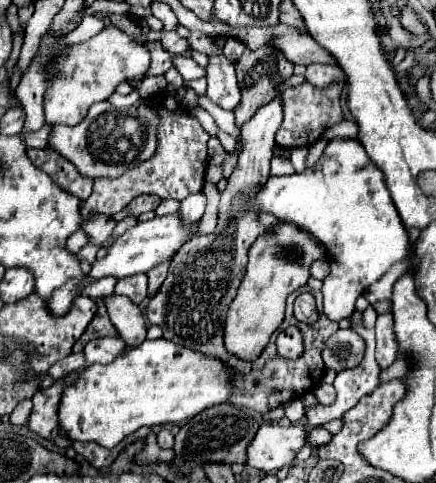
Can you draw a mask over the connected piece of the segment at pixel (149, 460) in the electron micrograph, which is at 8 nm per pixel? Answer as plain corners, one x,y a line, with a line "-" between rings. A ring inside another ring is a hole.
150,432
144,440
144,448
134,458
136,464
154,464
154,462
170,462
174,459
173,449
162,449
156,444
156,434

